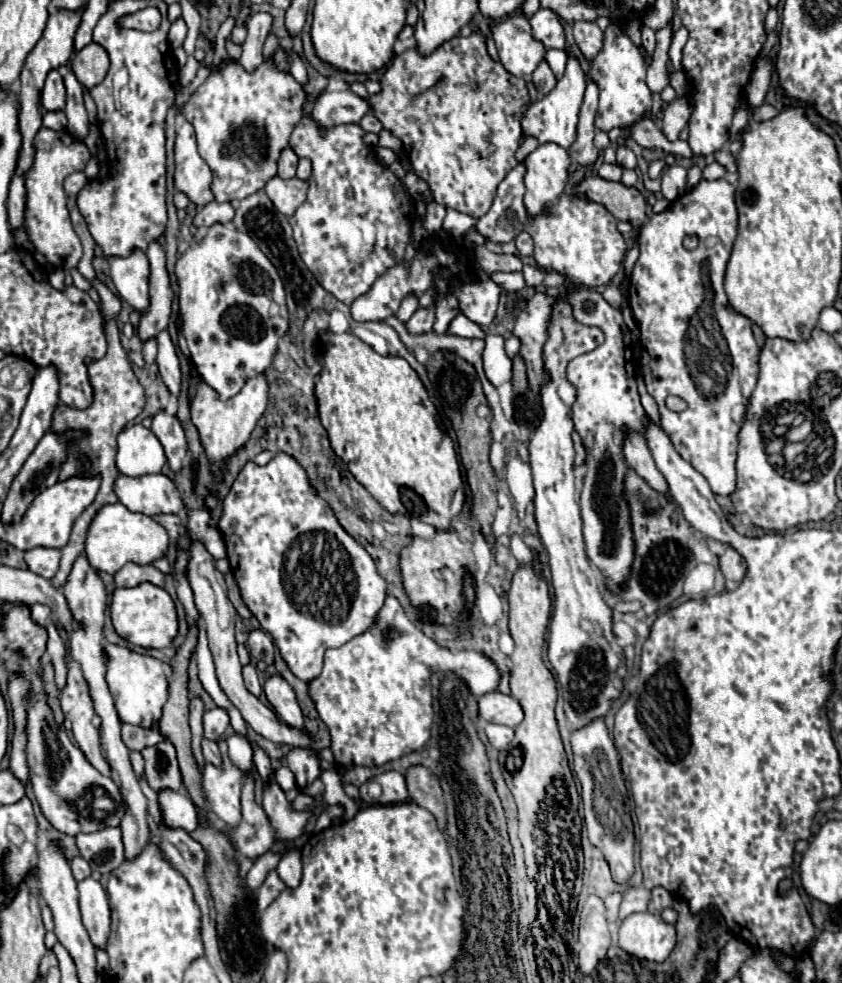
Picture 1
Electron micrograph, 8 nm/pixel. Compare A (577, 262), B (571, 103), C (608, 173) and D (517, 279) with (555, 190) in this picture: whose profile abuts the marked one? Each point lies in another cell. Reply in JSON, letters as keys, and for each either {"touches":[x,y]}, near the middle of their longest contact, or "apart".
{"A":{"touches":[550,206]},"B":{"touches":[555,142]},"C":"apart","D":"apart"}

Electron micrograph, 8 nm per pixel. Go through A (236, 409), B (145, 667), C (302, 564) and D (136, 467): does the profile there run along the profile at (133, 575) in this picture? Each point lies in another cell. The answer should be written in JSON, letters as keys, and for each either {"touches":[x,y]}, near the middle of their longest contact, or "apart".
{"A":"apart","B":"apart","C":"apart","D":"apart"}

